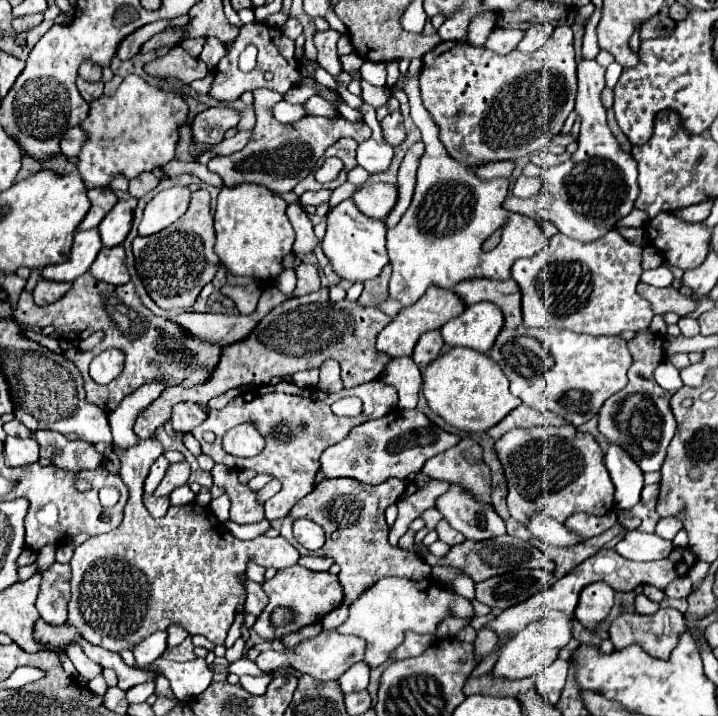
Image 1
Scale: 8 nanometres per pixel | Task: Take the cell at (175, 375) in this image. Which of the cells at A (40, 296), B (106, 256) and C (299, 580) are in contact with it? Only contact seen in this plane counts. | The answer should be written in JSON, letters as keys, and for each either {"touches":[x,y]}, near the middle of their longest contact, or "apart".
{"A":{"touches":[52,302]},"B":{"touches":[106,281]},"C":"apart"}

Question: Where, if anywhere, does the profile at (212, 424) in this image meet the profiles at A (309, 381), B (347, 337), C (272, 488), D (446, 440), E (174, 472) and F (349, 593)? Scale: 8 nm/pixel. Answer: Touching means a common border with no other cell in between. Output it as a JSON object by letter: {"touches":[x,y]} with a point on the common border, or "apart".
{"A":{"touches":[302,387]},"B":{"touches":[361,383]},"C":{"touches":[278,492]},"D":{"touches":[350,432]},"E":"apart","F":{"touches":[294,504]}}

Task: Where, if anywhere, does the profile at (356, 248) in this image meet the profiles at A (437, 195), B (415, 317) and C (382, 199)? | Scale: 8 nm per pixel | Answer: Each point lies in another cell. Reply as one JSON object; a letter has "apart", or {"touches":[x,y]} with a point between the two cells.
{"A":{"touches":[386,247]},"B":"apart","C":{"touches":[364,213]}}

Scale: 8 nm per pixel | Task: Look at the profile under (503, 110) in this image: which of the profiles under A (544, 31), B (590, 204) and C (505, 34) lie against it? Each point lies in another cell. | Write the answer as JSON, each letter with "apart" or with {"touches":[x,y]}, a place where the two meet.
{"A":{"touches":[539,47]},"B":{"touches":[577,85]},"C":{"touches":[498,53]}}

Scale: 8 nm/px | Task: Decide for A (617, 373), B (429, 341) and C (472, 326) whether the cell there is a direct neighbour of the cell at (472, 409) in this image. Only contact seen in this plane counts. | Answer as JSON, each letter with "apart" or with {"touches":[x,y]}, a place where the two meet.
{"A":{"touches":[506,377]},"B":{"touches":[430,362]},"C":{"touches":[471,348]}}

